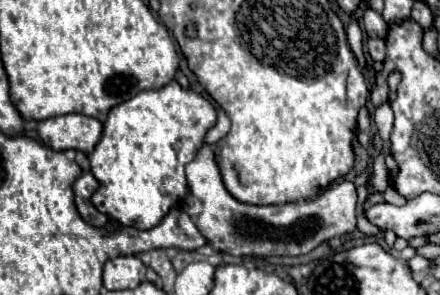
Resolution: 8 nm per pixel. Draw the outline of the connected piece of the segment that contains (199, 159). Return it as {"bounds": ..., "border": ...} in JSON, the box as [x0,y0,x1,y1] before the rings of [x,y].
{"bounds":[184,143,356,255],"border":[[[204,143],[194,161],[186,167],[188,197],[184,211],[190,215],[206,241],[228,255],[304,255],[332,237],[356,229],[356,185],[350,181],[332,183],[322,195],[308,201],[286,205],[248,205],[234,199],[222,183],[214,147]]]}

